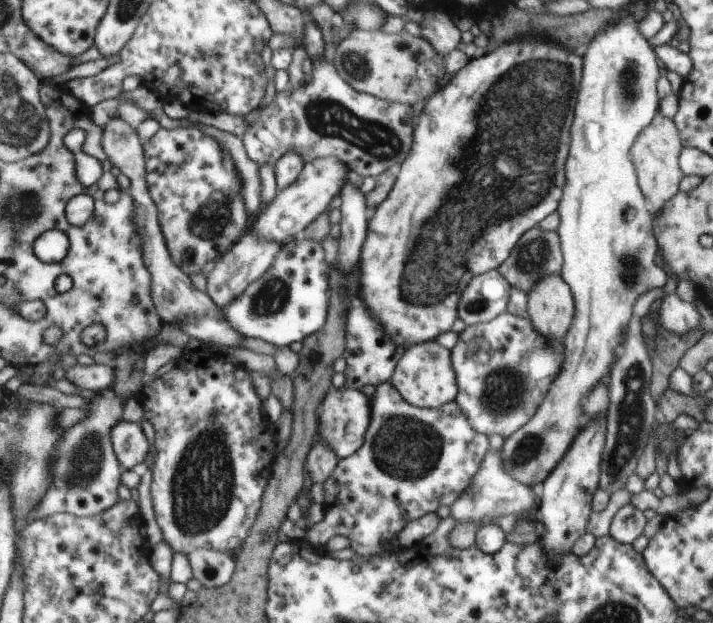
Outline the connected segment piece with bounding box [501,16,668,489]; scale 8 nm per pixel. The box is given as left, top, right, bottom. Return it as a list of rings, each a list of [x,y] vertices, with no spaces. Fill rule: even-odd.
[[[634,16],[618,17],[608,24],[585,49],[582,84],[576,98],[574,124],[572,124],[572,158],[568,158],[568,186],[564,186],[564,202],[560,202],[560,225],[557,234],[562,244],[563,269],[561,278],[568,284],[575,305],[574,319],[564,342],[564,364],[555,378],[542,407],[526,425],[506,438],[501,454],[503,468],[508,475],[528,487],[539,488],[556,470],[566,456],[582,424],[582,404],[587,394],[602,381],[610,368],[612,352],[620,340],[620,328],[632,318],[632,306],[640,294],[650,288],[664,286],[666,274],[654,266],[658,252],[652,234],[652,216],[646,210],[644,196],[637,184],[637,173],[630,158],[630,150],[640,132],[657,117],[658,98],[656,80],[660,66],[654,50],[638,32]]]

